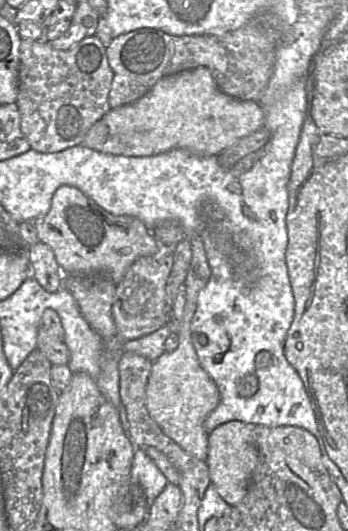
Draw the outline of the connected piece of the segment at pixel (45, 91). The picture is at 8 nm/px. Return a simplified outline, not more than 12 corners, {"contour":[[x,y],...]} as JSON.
{"contour":[[22,39],[16,104],[31,149],[81,145],[111,109],[106,47]]}

